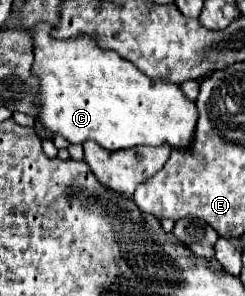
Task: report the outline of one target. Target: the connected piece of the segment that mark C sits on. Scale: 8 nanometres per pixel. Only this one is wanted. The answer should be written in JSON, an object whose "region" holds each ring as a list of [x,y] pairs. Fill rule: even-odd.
{"region":[[[44,21],[36,23],[30,33],[34,51],[32,75],[38,81],[34,107],[38,109],[38,121],[46,129],[62,135],[68,143],[84,143],[92,139],[110,151],[130,149],[136,145],[162,145],[162,141],[178,149],[186,149],[190,145],[198,111],[194,101],[184,97],[178,85],[146,79],[146,75],[142,75],[132,63],[126,63],[126,59],[122,59],[116,51],[100,49],[88,35],[76,35],[60,41],[52,37],[52,25]]]}

